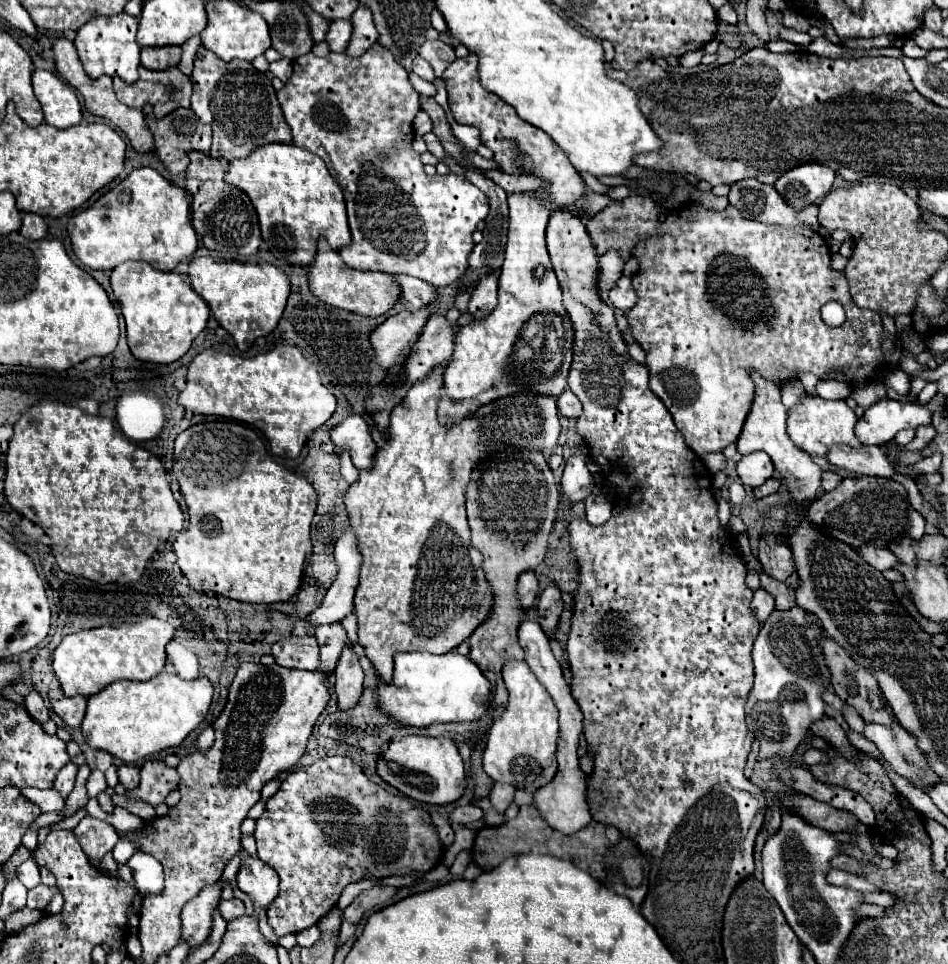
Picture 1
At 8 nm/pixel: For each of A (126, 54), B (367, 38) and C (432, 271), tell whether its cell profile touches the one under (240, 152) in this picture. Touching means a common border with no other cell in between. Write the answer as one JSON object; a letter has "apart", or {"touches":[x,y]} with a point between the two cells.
{"A":"apart","B":"apart","C":{"touches":[285,117]}}

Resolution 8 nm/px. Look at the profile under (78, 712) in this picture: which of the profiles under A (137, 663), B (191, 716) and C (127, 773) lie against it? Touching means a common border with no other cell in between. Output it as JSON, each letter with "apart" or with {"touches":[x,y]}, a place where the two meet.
{"A":{"touches":[73,695]},"B":{"touches":[85,712]},"C":"apart"}

